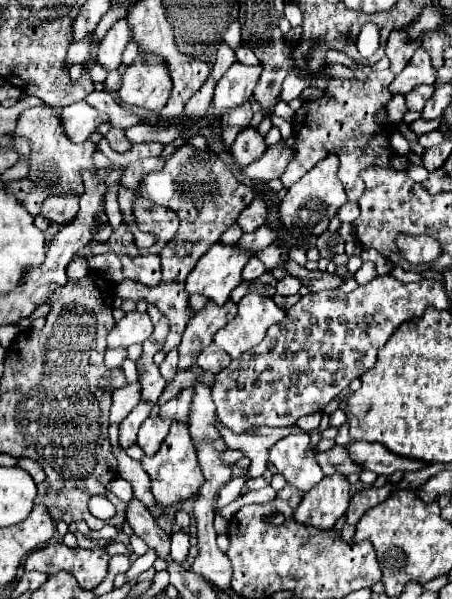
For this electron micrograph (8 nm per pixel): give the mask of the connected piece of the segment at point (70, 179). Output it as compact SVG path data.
M50 105L26 109L18 119L16 135L22 135L32 141L32 155L28 161L30 163L28 179L32 179L36 185L50 187L50 193L60 193L60 191L82 193L80 171L82 169L94 171L94 163L92 163L92 153L96 149L94 141L86 139L82 145L76 145L74 141L70 141L62 127L62 119L54 113Z

